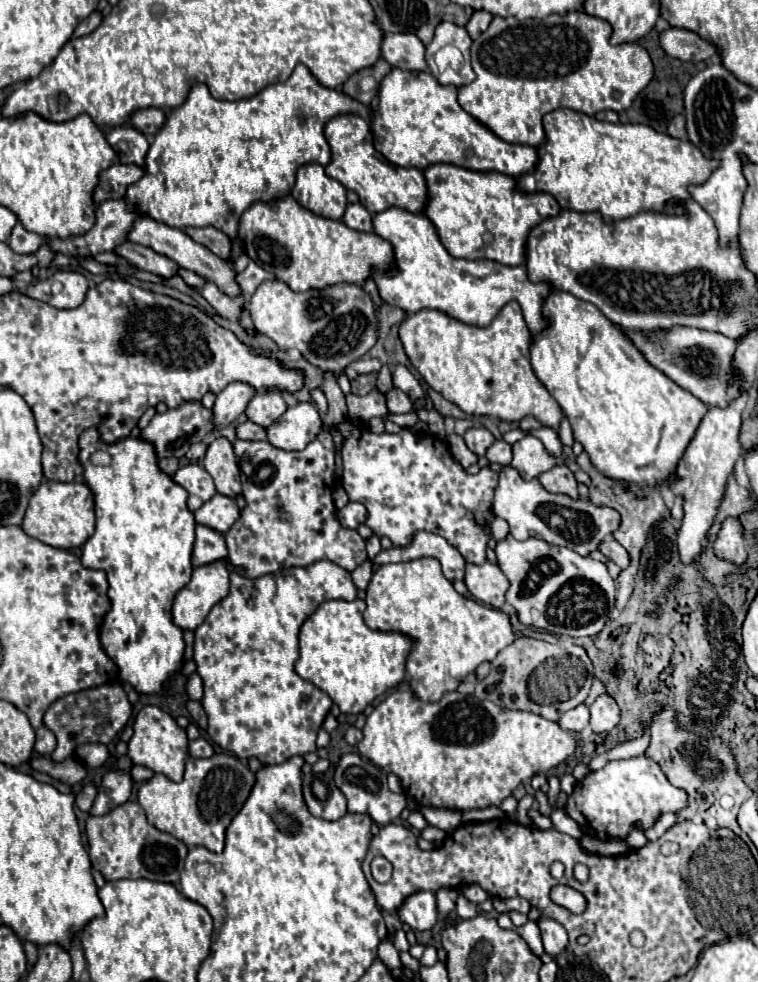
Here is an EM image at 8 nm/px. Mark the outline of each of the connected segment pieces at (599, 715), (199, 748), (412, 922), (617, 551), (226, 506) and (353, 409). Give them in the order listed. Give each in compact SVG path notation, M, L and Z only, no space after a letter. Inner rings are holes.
M600 694L596 702L590 706L590 726L596 734L610 732L620 722L620 708L610 694Z
M204 738L192 740L192 742L188 744L188 752L190 752L190 756L194 756L194 758L208 758L208 756L214 754L212 746L210 746Z
M434 892L410 894L408 898L404 898L396 914L400 922L406 922L412 930L430 930L436 924L436 916L438 916Z
M608 536L604 542L600 542L598 550L600 550L608 560L614 560L620 568L626 568L626 566L628 566L628 552L626 552L612 536Z
M214 494L206 504L202 504L202 508L198 508L194 512L194 516L196 516L198 524L204 524L204 526L224 534L238 520L240 512L238 512L238 506L232 498L222 496L222 494Z
M375 388L364 397L351 393L346 396L348 417L369 421L373 417L383 417L389 413L385 396Z

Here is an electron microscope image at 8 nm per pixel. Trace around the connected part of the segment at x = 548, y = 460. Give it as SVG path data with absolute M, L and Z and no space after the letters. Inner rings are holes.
M524 436L512 446L514 458L512 466L524 480L538 478L544 470L552 470L552 466L564 466L564 460L550 454L544 444L534 436Z

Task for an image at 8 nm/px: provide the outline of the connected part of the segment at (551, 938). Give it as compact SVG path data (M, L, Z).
M540 918L538 920L538 928L542 932L542 940L544 940L544 948L550 956L556 956L560 954L566 944L568 944L568 934L566 930L562 928L562 924L558 924L556 920L552 918Z

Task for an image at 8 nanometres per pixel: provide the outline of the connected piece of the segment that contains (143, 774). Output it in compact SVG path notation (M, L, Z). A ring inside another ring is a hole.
M132 766L130 770L126 770L126 774L128 774L130 780L134 780L134 782L144 782L144 780L148 780L148 778L152 776L152 772L150 772L148 768L144 768L144 766Z

